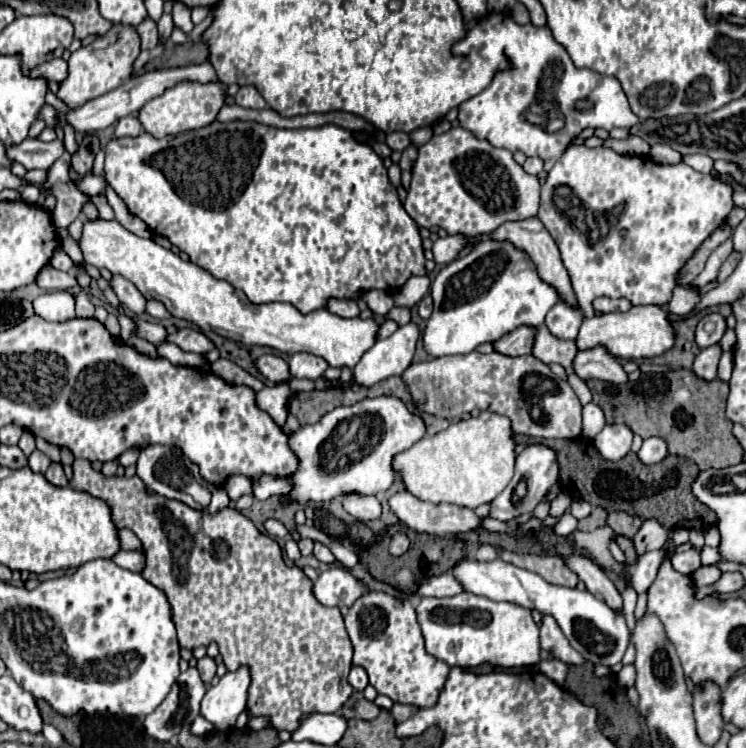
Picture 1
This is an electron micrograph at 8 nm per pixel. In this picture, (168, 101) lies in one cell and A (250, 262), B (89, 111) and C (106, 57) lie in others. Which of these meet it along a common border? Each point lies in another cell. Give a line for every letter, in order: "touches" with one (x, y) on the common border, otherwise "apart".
A: touches (179, 132)
B: touches (174, 85)
C: apart

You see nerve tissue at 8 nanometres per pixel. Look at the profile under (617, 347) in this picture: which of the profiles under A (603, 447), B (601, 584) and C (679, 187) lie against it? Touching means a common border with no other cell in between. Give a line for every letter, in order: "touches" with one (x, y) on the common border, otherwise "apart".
A: apart
B: apart
C: touches (649, 304)

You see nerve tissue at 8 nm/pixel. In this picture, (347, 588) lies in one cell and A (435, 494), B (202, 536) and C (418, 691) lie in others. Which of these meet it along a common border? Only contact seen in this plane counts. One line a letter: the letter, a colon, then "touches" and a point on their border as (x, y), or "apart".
A: apart
B: touches (319, 601)
C: touches (358, 598)

